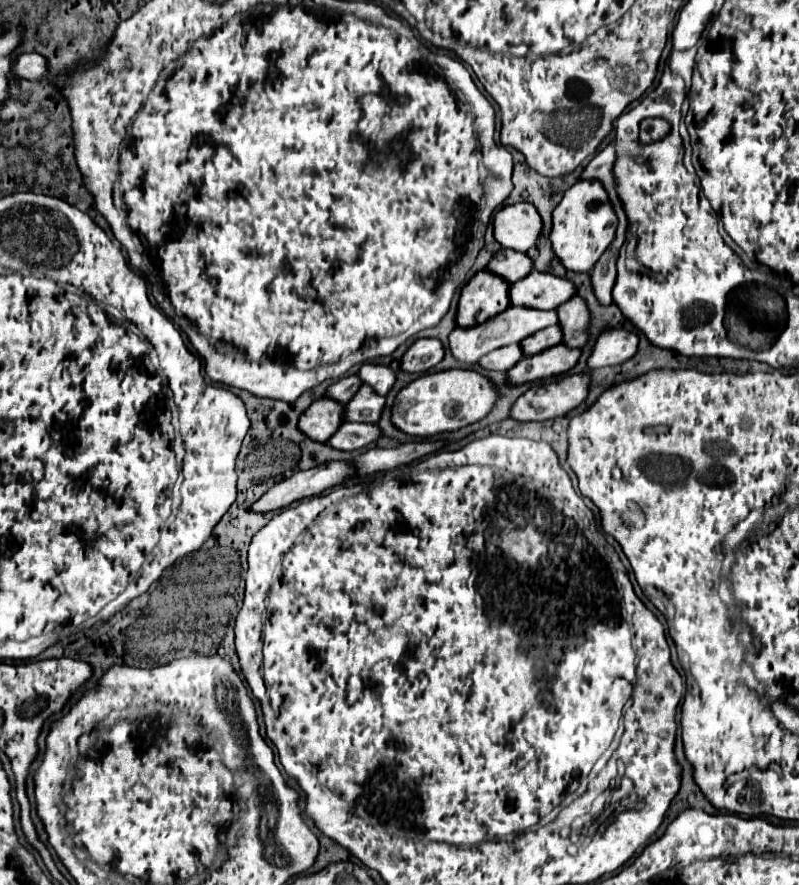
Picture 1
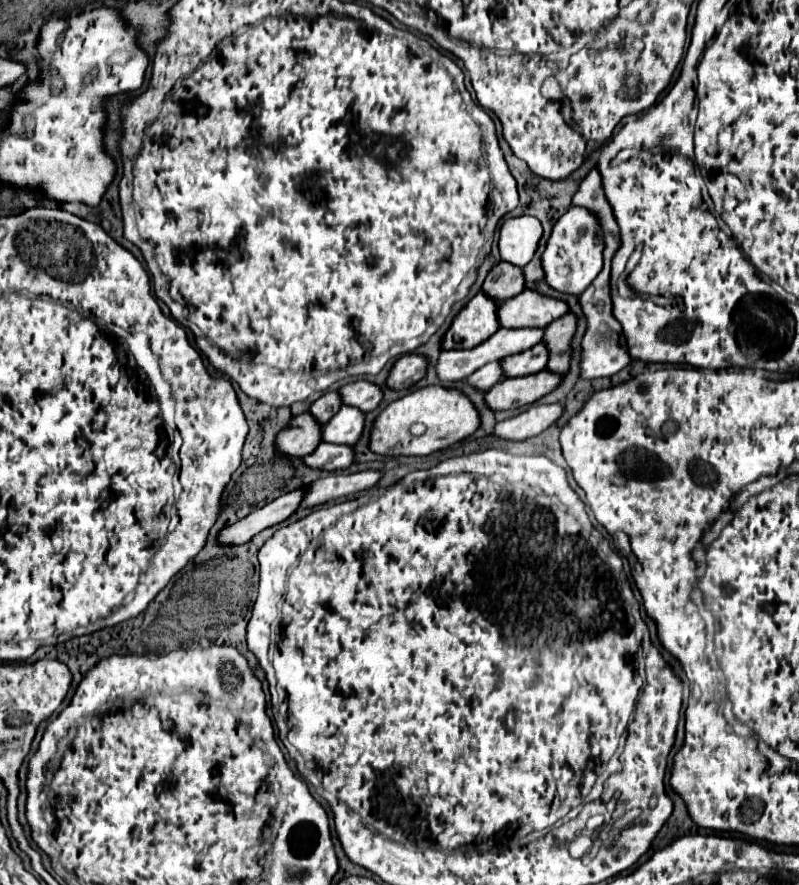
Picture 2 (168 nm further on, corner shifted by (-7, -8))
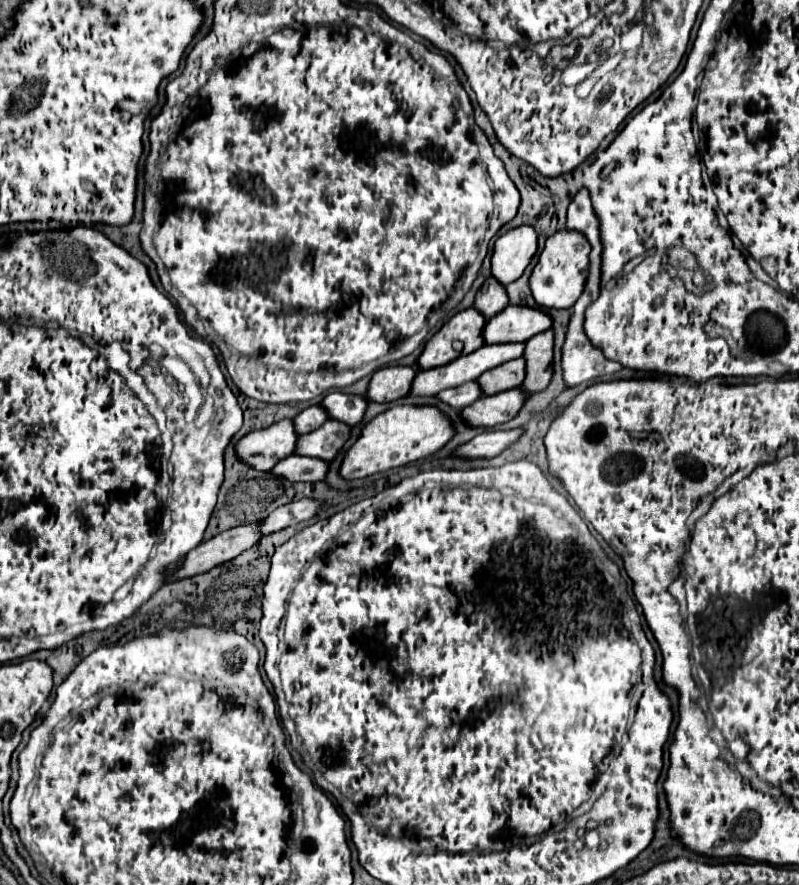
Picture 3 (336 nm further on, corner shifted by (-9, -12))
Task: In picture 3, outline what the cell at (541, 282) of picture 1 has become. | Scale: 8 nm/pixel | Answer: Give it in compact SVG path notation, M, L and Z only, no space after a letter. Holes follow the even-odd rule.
M506 307L490 317L482 337L486 343L514 343L528 341L530 337L552 327L552 317L538 307Z

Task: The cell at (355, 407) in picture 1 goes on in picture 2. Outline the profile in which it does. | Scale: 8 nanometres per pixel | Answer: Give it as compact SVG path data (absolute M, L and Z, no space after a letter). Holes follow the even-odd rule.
M340 407L340 411L322 425L322 441L334 445L354 445L364 429L364 413L352 407Z

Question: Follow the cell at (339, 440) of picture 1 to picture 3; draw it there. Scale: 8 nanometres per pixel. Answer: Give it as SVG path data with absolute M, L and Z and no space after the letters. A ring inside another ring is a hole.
M290 455L278 463L278 467L272 469L274 475L284 477L288 481L322 481L326 479L330 469L330 463L324 459L310 459L302 455Z

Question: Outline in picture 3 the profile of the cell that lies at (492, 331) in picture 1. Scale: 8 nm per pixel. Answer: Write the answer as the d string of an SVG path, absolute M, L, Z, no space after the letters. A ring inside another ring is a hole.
M500 343L500 345L482 345L480 349L476 349L474 353L466 355L466 357L458 357L446 365L440 365L440 367L434 367L434 369L426 369L426 371L420 371L412 383L412 389L410 393L412 395L436 395L438 391L444 391L444 389L450 389L450 387L458 387L462 383L468 383L468 381L474 381L478 379L484 371L488 369L494 369L498 367L500 363L506 363L510 359L516 359L516 357L522 357L524 355L524 343Z

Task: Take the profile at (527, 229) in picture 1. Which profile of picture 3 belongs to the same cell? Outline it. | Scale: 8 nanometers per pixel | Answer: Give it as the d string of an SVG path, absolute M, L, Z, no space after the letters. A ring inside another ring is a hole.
M520 225L516 229L506 231L494 243L492 275L504 285L516 281L530 265L536 249L538 235L532 225Z

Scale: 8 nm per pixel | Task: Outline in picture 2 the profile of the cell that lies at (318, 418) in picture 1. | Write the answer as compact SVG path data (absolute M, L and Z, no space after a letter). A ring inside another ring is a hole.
M310 413L292 417L288 427L276 435L276 453L286 457L304 457L310 455L320 443L320 425Z

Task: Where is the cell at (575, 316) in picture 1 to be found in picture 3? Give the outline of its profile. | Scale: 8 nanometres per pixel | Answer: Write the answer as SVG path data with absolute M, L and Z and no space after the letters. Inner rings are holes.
M554 329L542 331L526 341L526 379L522 389L530 393L544 391L552 381L552 361L554 361Z

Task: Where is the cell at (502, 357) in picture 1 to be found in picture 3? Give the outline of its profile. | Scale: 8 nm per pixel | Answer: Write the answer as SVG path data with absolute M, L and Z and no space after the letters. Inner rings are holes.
M470 381L470 383L464 383L460 387L452 387L452 389L440 391L438 399L448 403L448 405L452 405L452 407L456 407L456 409L464 409L470 403L474 403L480 395L482 395L482 389L478 387L478 383Z

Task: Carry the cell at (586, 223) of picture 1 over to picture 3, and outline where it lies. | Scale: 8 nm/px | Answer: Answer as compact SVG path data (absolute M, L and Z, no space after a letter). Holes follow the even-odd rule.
M556 231L546 239L546 247L538 257L538 263L530 277L530 289L538 305L568 309L582 295L586 285L586 271L590 267L590 243L580 231Z

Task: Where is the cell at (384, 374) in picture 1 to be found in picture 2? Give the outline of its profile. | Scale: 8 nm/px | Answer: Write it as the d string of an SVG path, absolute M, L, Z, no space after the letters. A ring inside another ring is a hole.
M354 381L348 385L342 385L338 389L340 401L342 405L350 405L360 409L362 413L368 413L372 409L378 407L378 403L382 401L382 391L378 385L368 383L368 381Z

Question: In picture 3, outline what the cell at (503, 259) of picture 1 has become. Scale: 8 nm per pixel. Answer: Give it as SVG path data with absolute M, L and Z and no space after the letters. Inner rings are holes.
M494 277L486 279L484 285L480 287L478 295L476 295L476 303L474 307L478 311L482 311L482 315L486 319L494 317L496 313L500 313L504 307L508 305L508 295L506 295L506 287L502 283L498 283Z

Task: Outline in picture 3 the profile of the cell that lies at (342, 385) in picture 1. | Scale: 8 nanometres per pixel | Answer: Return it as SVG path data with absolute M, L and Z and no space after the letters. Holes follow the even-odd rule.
M312 405L294 417L294 425L298 435L302 435L318 429L322 423L326 423L326 419L330 419L328 411L322 405Z

